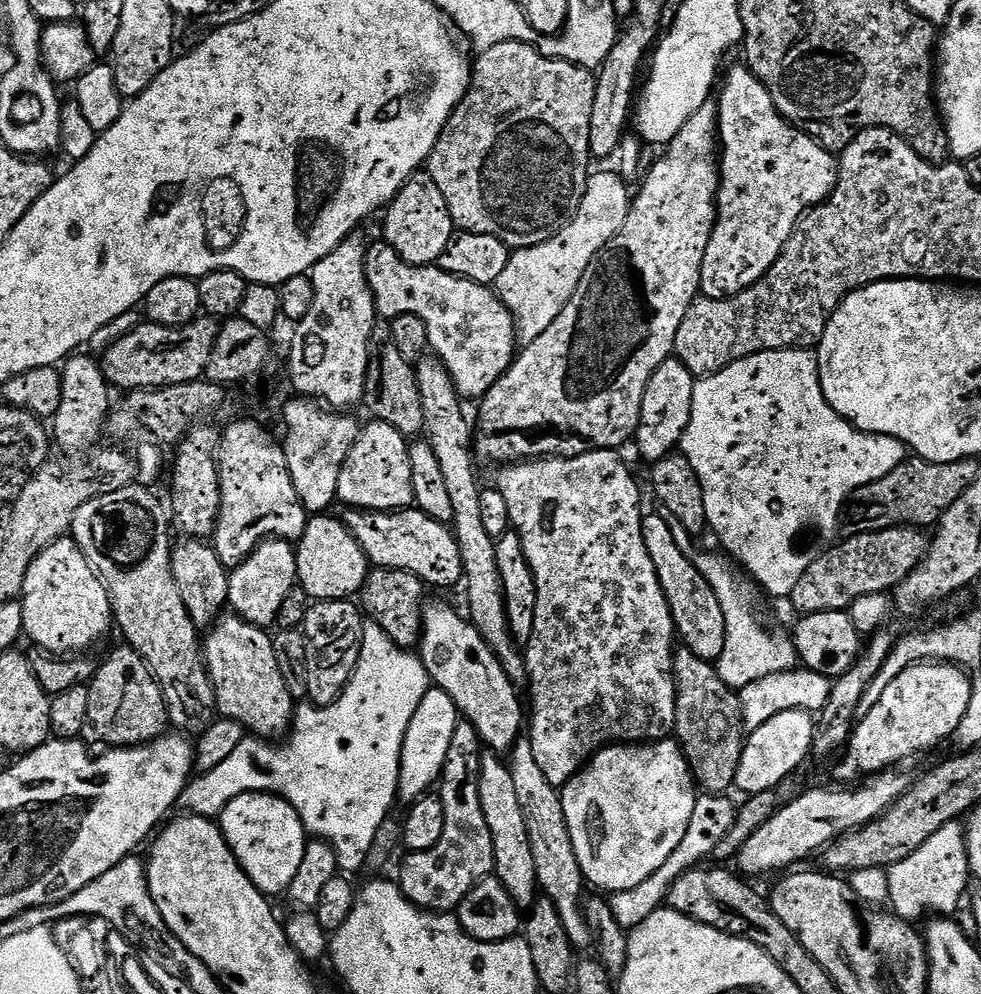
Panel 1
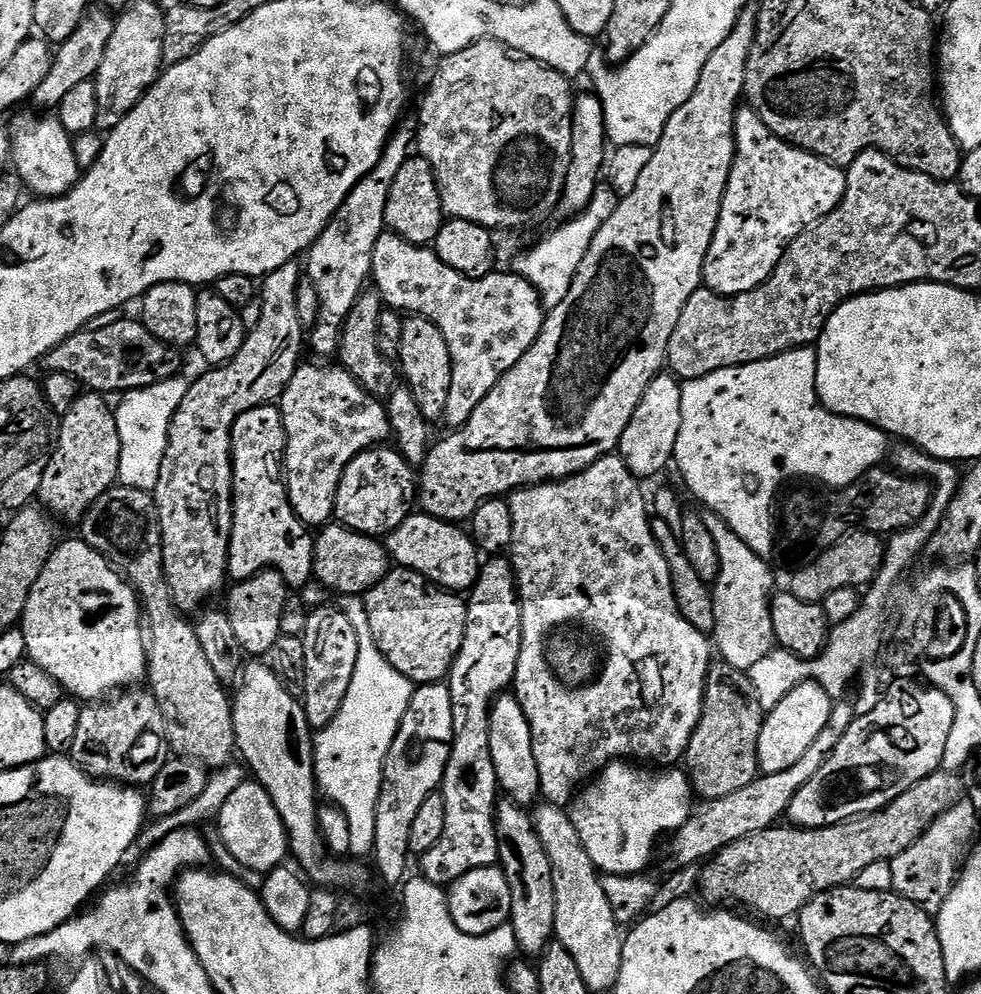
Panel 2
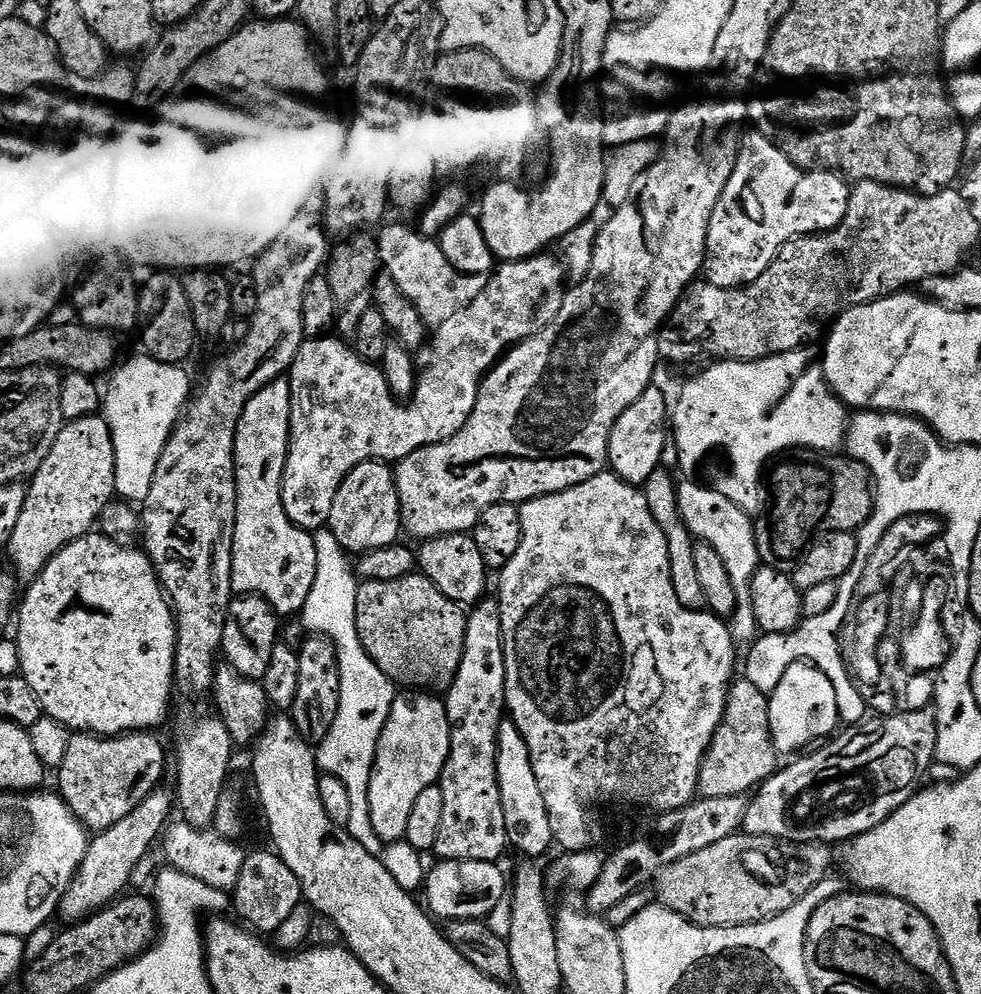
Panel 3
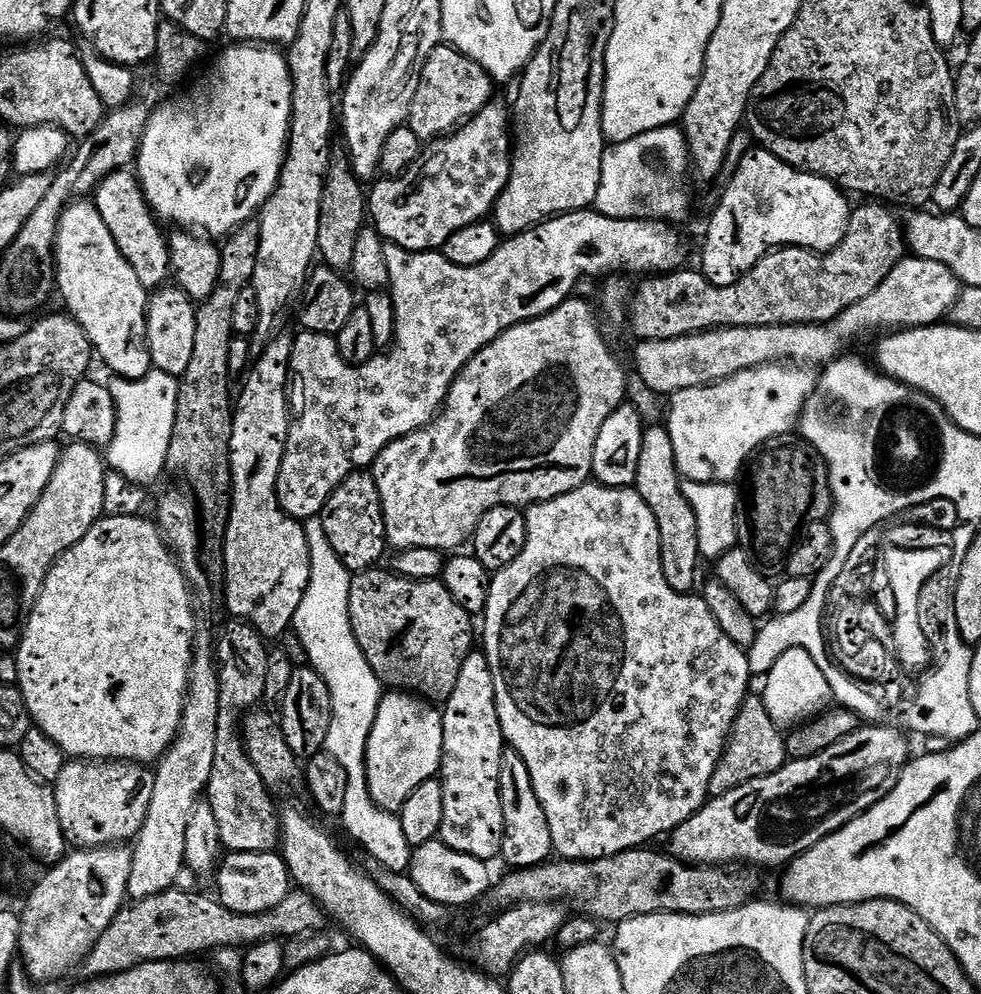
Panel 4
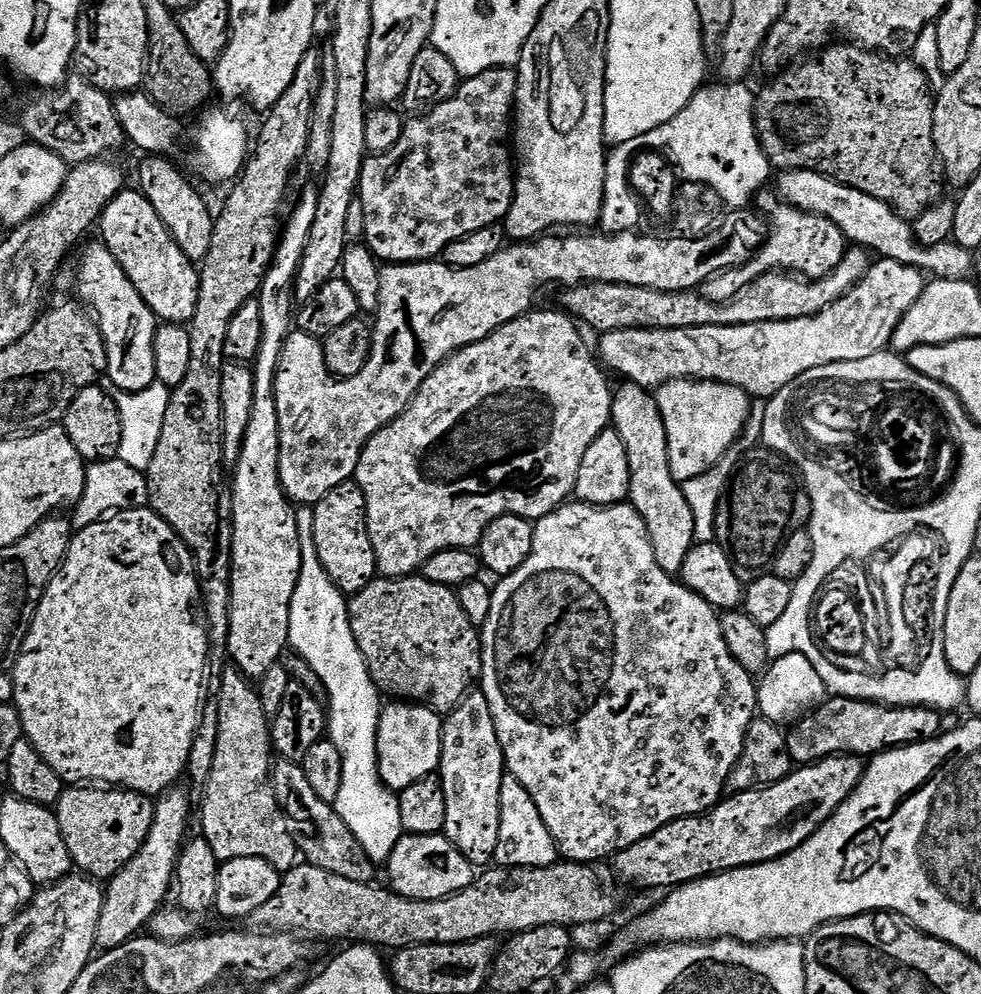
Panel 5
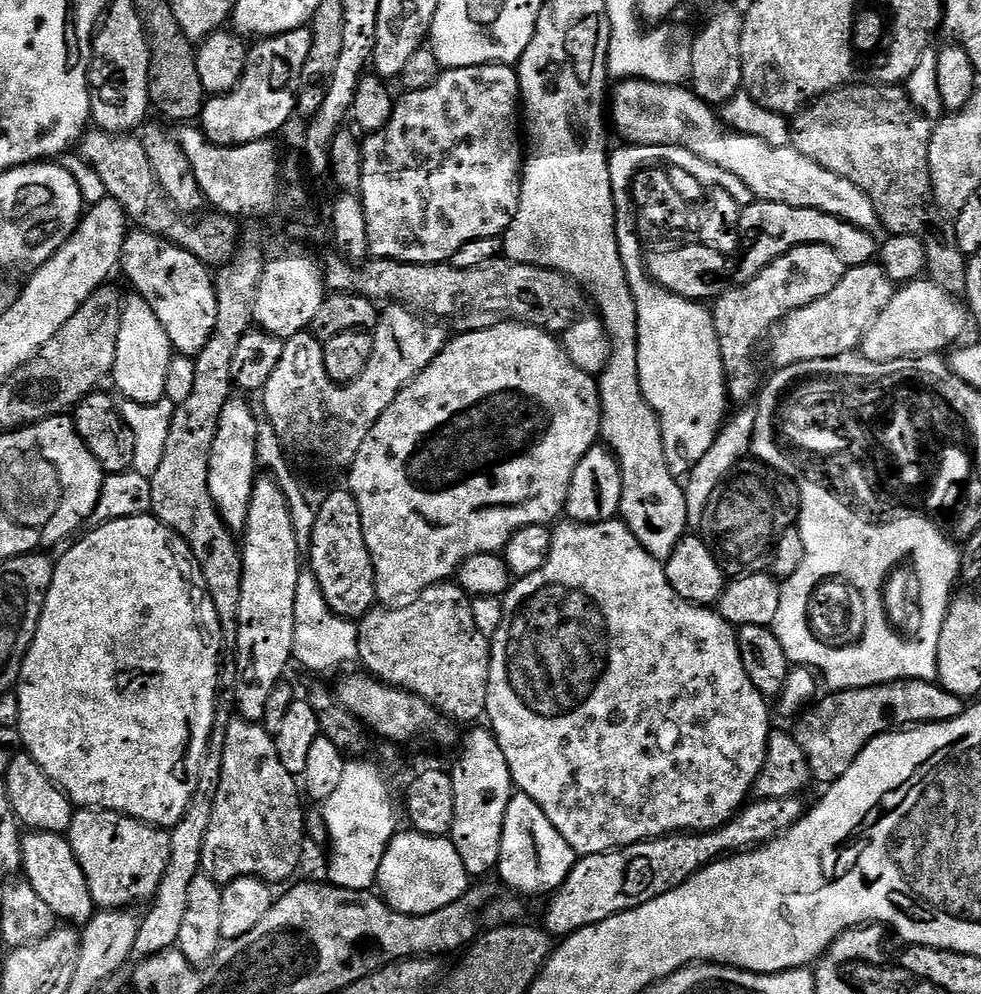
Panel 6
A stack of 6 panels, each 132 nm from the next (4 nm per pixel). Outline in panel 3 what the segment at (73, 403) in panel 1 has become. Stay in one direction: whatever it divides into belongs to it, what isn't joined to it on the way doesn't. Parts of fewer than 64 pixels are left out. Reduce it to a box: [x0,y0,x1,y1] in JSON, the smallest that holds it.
[6,414,116,586]

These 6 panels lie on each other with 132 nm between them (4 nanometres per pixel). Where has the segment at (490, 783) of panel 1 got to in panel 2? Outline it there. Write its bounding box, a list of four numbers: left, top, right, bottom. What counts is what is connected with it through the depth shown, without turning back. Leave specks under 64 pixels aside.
[496,798,556,957]

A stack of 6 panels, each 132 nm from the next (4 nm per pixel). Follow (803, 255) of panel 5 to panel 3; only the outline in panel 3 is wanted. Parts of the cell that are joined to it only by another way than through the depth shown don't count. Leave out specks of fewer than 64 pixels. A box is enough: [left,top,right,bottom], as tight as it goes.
[702,130,850,288]

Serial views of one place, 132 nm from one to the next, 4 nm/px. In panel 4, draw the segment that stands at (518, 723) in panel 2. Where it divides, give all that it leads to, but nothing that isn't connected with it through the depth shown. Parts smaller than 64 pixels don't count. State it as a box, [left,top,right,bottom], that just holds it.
[500,751,553,870]

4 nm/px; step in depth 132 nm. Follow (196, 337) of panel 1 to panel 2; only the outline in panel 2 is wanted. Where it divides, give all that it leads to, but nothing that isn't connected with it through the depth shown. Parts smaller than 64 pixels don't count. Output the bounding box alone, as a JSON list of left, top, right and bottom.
[43,319,181,394]

